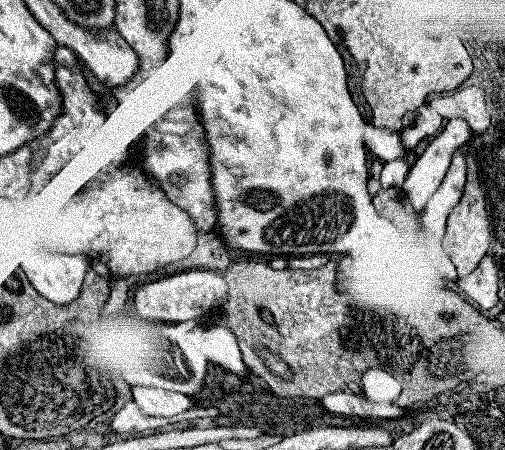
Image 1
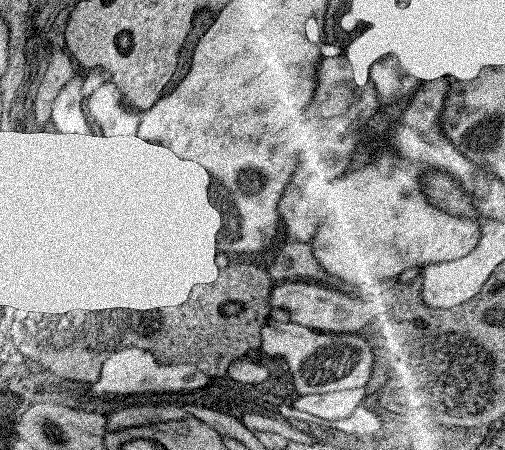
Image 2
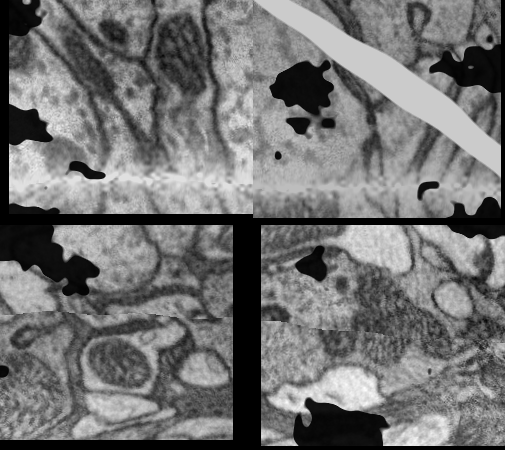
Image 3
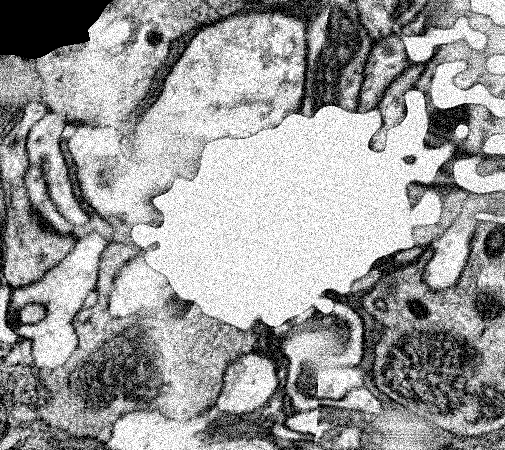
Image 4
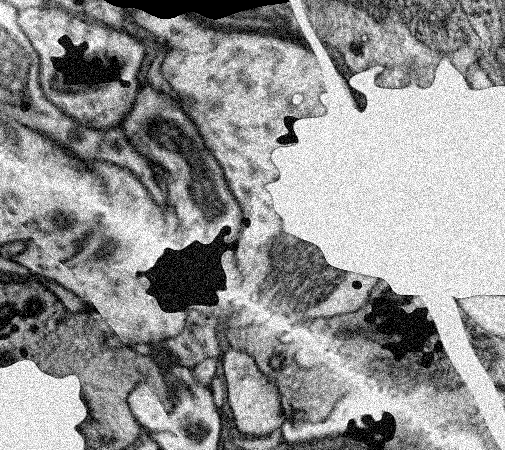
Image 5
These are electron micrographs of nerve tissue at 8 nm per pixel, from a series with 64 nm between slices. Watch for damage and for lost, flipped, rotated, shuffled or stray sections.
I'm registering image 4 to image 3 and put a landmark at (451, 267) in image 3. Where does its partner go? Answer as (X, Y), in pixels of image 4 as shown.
(54, 321)

